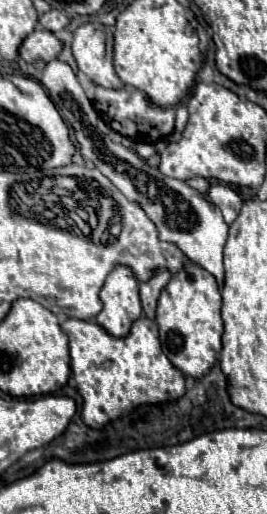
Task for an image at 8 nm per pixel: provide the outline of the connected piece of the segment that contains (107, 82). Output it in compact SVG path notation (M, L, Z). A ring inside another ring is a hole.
M83 23L73 33L73 57L77 67L101 87L123 87L113 69L113 33L101 23Z

